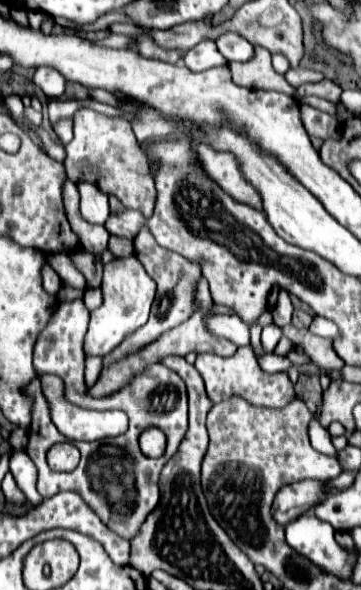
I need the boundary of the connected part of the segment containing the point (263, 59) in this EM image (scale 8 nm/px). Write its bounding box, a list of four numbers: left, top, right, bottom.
[229,46,295,96]

